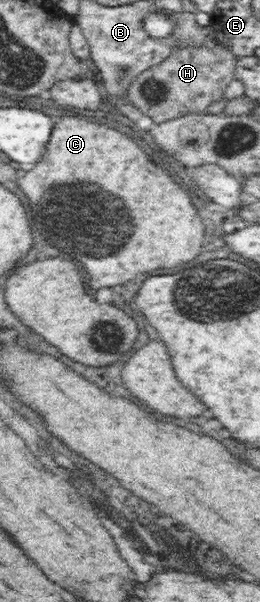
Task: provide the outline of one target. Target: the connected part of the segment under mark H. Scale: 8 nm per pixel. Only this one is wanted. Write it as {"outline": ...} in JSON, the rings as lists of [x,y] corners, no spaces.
{"outline":[[[217,42],[173,50],[160,64],[148,66],[147,70],[134,76],[125,95],[127,100],[144,115],[150,116],[156,124],[163,124],[184,114],[207,113],[224,102],[224,89],[231,84],[231,80],[236,80],[237,60],[232,50]]]}

